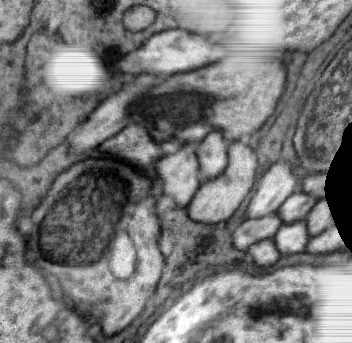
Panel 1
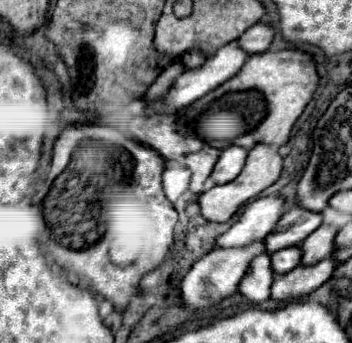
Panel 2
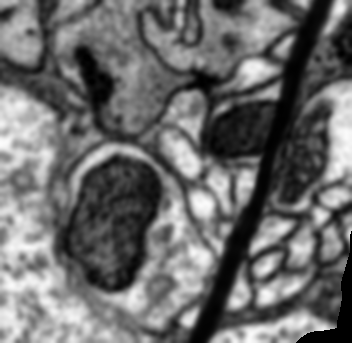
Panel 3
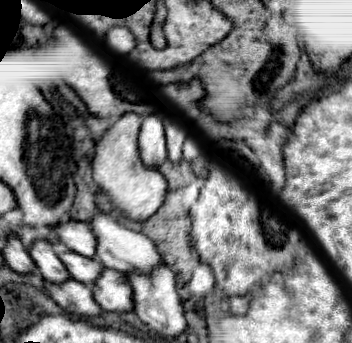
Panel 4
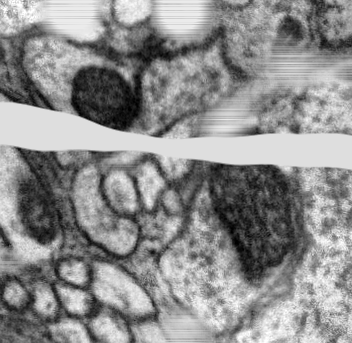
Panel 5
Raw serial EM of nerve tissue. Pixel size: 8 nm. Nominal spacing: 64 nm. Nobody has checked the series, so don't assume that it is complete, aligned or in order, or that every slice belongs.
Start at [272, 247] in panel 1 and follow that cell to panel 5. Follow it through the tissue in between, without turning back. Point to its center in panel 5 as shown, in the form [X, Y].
[104, 324]

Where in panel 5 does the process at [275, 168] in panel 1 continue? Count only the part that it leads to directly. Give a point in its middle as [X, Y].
[112, 287]

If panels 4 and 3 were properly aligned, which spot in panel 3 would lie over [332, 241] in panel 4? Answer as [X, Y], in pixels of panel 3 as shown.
[5, 245]

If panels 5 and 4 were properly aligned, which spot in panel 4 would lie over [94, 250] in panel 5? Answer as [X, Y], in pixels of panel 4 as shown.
[108, 218]

